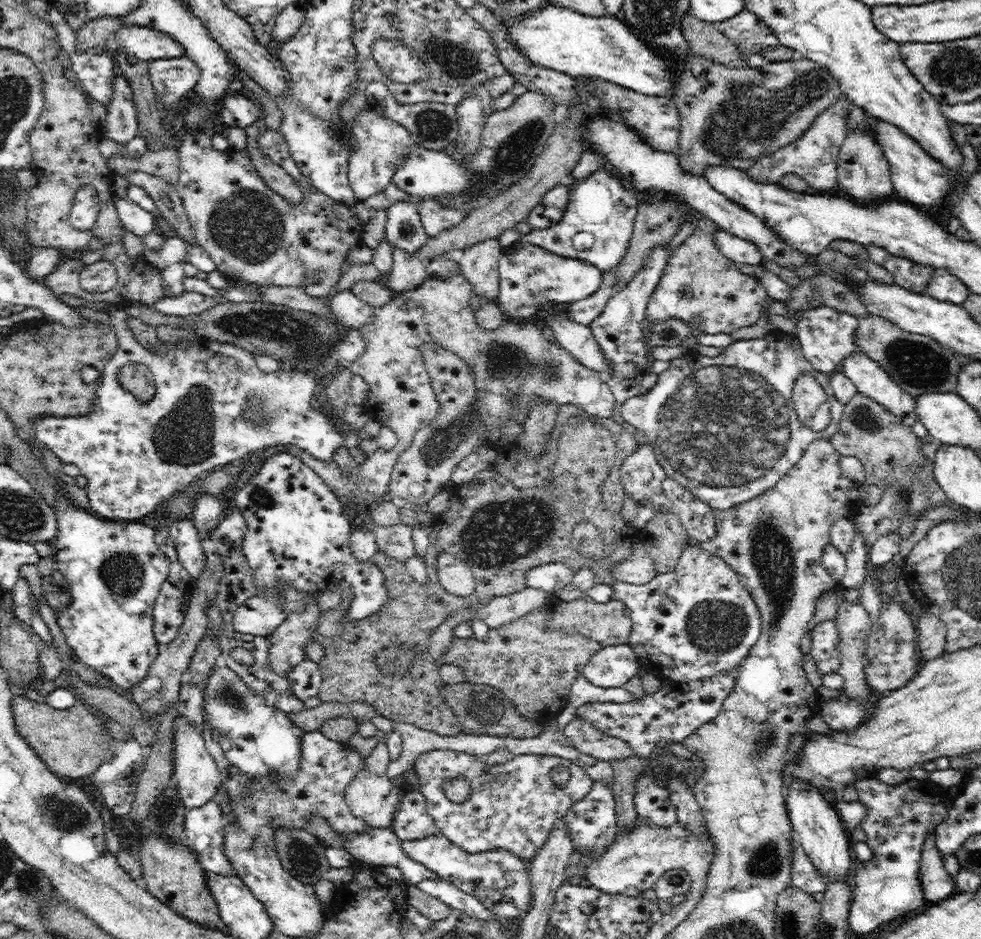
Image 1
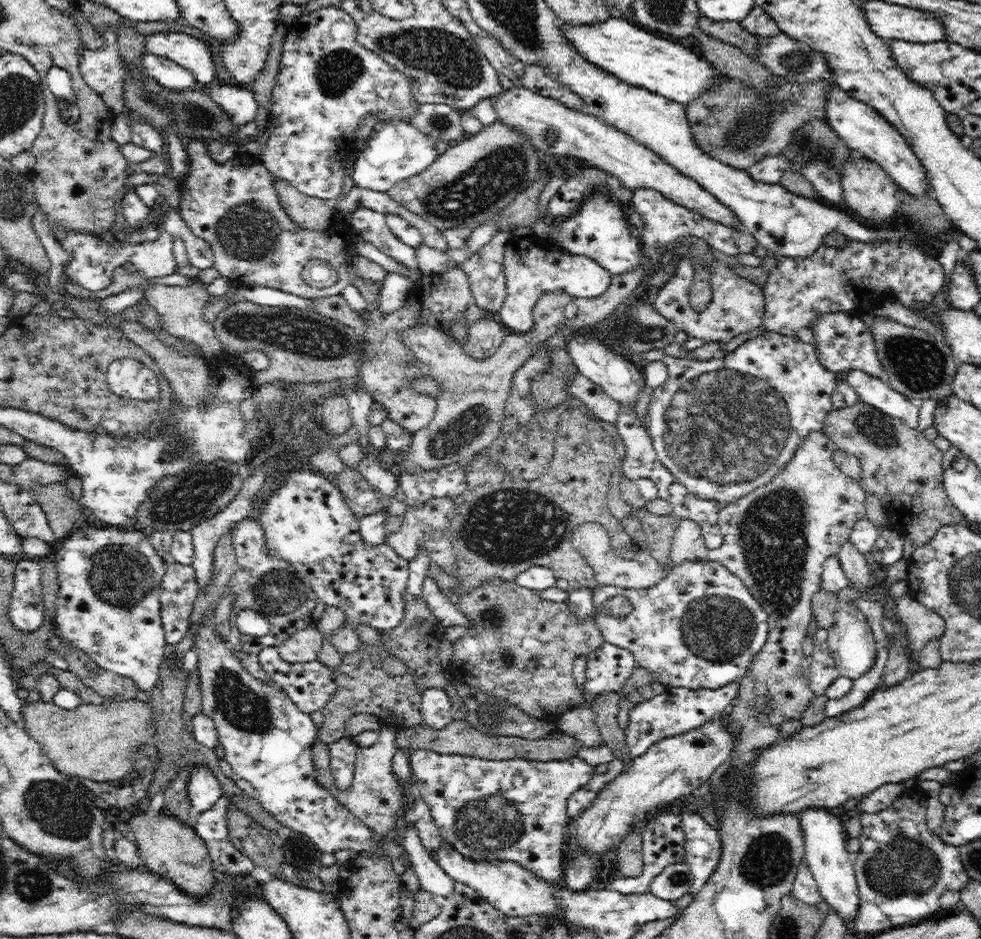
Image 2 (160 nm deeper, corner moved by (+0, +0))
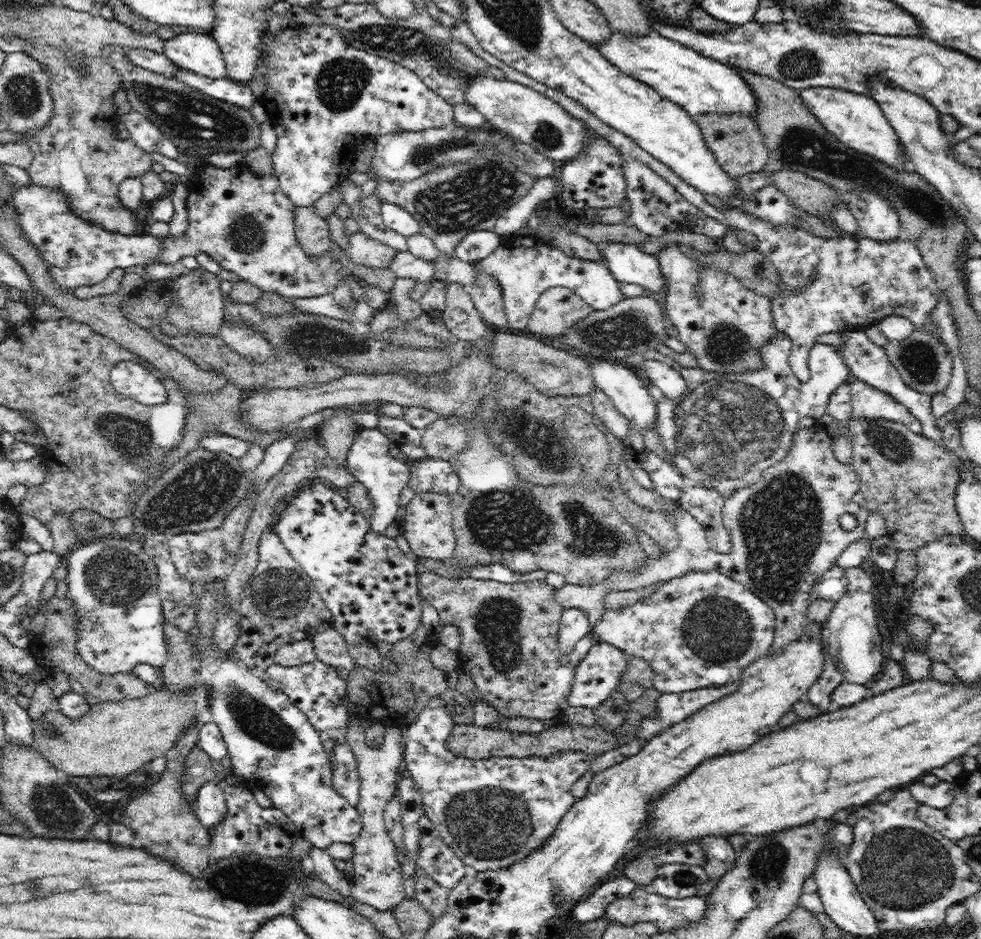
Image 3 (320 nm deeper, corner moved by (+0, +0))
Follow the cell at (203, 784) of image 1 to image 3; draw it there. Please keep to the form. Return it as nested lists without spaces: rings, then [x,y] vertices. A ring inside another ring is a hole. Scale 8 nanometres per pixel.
[[[208,782],[200,788],[196,796],[195,813],[198,820],[206,827],[218,826],[226,814],[224,786],[219,782]]]

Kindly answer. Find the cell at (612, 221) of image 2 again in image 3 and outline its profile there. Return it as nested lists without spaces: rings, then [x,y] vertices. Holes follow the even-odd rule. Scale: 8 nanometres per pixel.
[[[607,243],[608,247],[601,251],[604,256],[604,263],[611,271],[614,279],[619,283],[640,284],[646,293],[650,293],[658,298],[662,297],[662,292],[667,290],[668,284],[663,276],[657,256],[645,254],[637,245],[625,243]]]

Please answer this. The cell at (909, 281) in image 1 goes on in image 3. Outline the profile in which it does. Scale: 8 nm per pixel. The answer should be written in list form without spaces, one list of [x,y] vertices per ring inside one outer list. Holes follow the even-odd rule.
[[[548,87],[544,95],[556,103],[559,103],[570,115],[576,119],[581,119],[588,125],[596,134],[604,136],[623,157],[632,157],[638,159],[642,163],[648,165],[652,171],[656,172],[660,177],[663,177],[670,185],[676,188],[687,201],[700,207],[710,218],[715,218],[724,224],[726,227],[735,227],[740,230],[752,233],[758,239],[758,250],[762,252],[780,272],[782,279],[783,290],[775,295],[771,300],[772,317],[774,317],[774,327],[782,331],[791,340],[791,353],[789,354],[789,364],[792,373],[802,382],[811,378],[808,365],[808,352],[816,344],[816,338],[828,332],[842,332],[846,330],[846,326],[856,326],[857,328],[866,329],[872,324],[882,322],[886,317],[892,314],[898,314],[900,317],[907,318],[915,324],[915,328],[924,330],[932,334],[934,325],[930,323],[930,312],[939,304],[941,291],[938,289],[938,284],[934,280],[934,275],[930,273],[928,267],[924,263],[922,254],[918,251],[916,245],[910,240],[902,237],[897,240],[884,243],[876,240],[868,239],[861,236],[847,236],[840,238],[828,238],[828,240],[813,236],[807,230],[793,228],[793,226],[778,226],[775,228],[770,222],[748,215],[742,209],[726,208],[718,209],[707,203],[698,189],[695,189],[691,184],[684,182],[671,168],[662,164],[660,160],[656,160],[649,152],[640,148],[634,140],[626,136],[623,132],[612,128],[612,126],[602,122],[596,118],[587,108],[584,108],[580,102],[575,101],[568,96],[564,96],[561,92]]]

